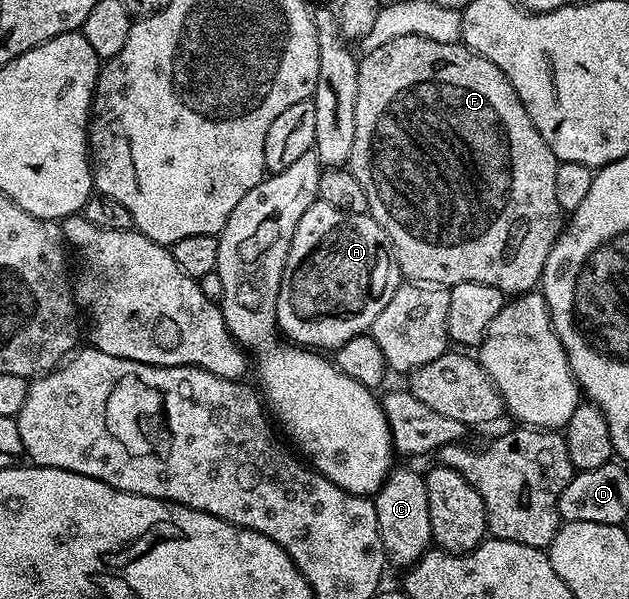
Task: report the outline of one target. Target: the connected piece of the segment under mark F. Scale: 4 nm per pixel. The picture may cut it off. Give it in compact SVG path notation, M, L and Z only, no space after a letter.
M396 36L396 40L388 40L388 44L380 44L380 48L365 51L361 55L358 63L358 91L356 92L356 140L352 140L352 156L348 168L356 176L356 180L360 180L360 185L363 186L364 192L368 196L370 217L374 218L376 224L380 224L380 228L384 228L384 232L390 237L390 244L394 248L394 256L398 259L398 269L401 270L403 279L447 288L461 282L492 284L492 288L500 288L507 296L531 293L541 283L544 264L548 260L548 252L552 252L554 241L564 229L564 212L556 200L556 168L558 163L557 156L552 152L552 148L548 148L544 136L540 136L540 132L536 132L536 124L532 124L520 96L516 96L516 88L512 88L508 76L504 76L504 72L500 72L500 68L496 68L496 64L492 64L492 60L472 52L467 46L463 46L461 41L440 44L436 40L428 40L424 36Z

